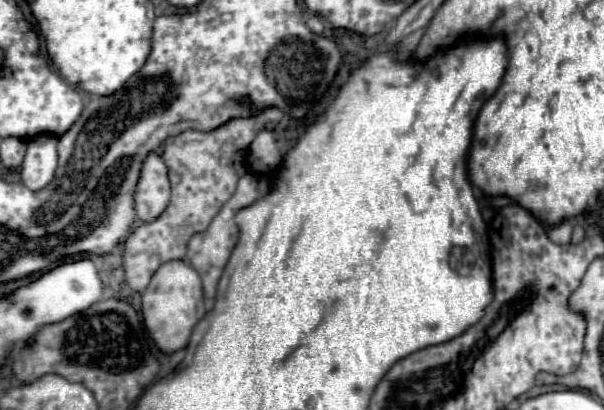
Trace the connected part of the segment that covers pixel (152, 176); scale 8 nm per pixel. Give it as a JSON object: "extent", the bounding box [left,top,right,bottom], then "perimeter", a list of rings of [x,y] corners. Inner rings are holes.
{"extent":[134,153,170,223],"perimeter":[[[150,153],[146,157],[134,199],[138,219],[144,223],[158,219],[166,209],[170,201],[170,179],[168,169],[158,153]]]}

